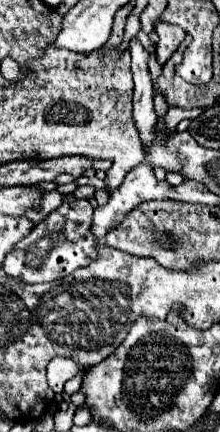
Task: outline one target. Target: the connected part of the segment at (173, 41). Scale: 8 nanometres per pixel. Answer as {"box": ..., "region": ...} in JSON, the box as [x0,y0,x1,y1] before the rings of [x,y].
{"box":[155,23,185,65],"region":[[[157,23],[155,33],[159,35],[157,61],[163,65],[171,57],[171,53],[179,47],[179,43],[183,41],[185,31],[181,27],[177,27],[177,25],[171,25],[171,23]]]}

